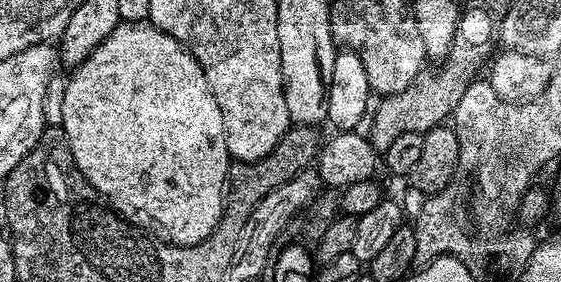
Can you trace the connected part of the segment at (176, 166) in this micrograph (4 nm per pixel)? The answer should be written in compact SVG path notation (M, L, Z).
M119 22L116 30L92 50L92 54L79 68L73 69L66 80L64 90L64 114L60 125L66 134L66 145L70 148L76 166L88 178L93 188L105 196L110 207L124 220L129 220L135 226L149 229L158 238L170 241L172 244L199 244L212 233L219 231L223 223L222 205L228 187L232 157L228 150L224 118L220 114L220 106L208 86L208 78L204 78L204 70L196 62L196 58L176 38L164 34L149 23L124 24Z

